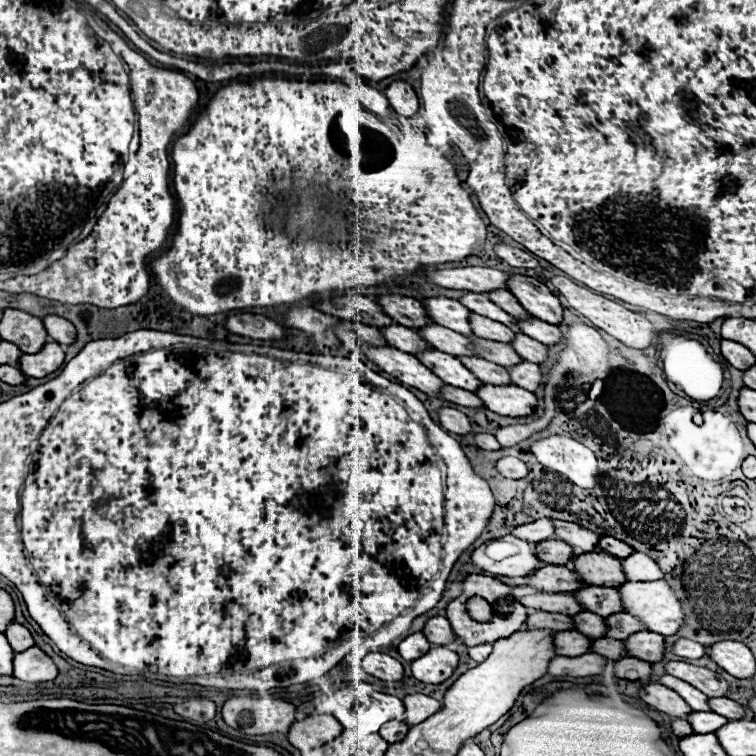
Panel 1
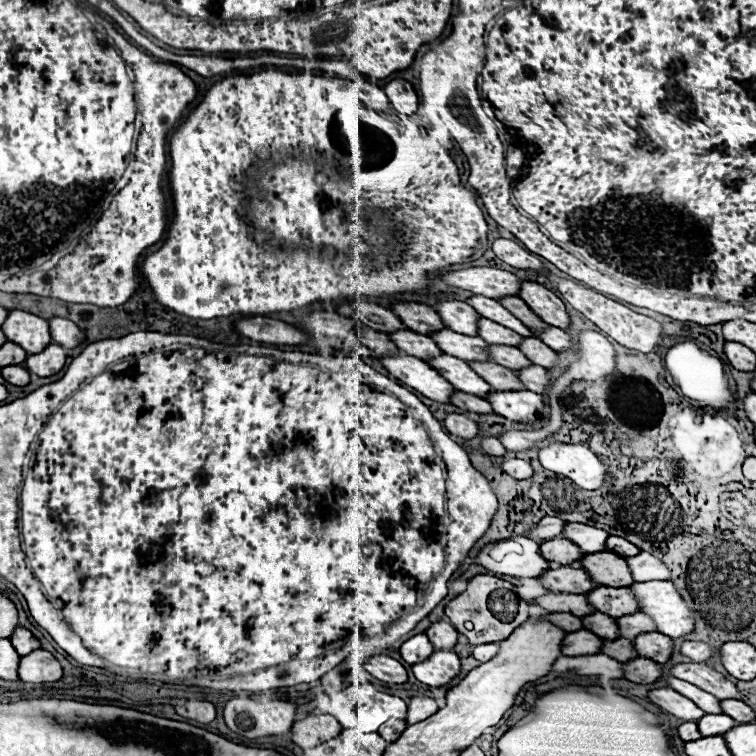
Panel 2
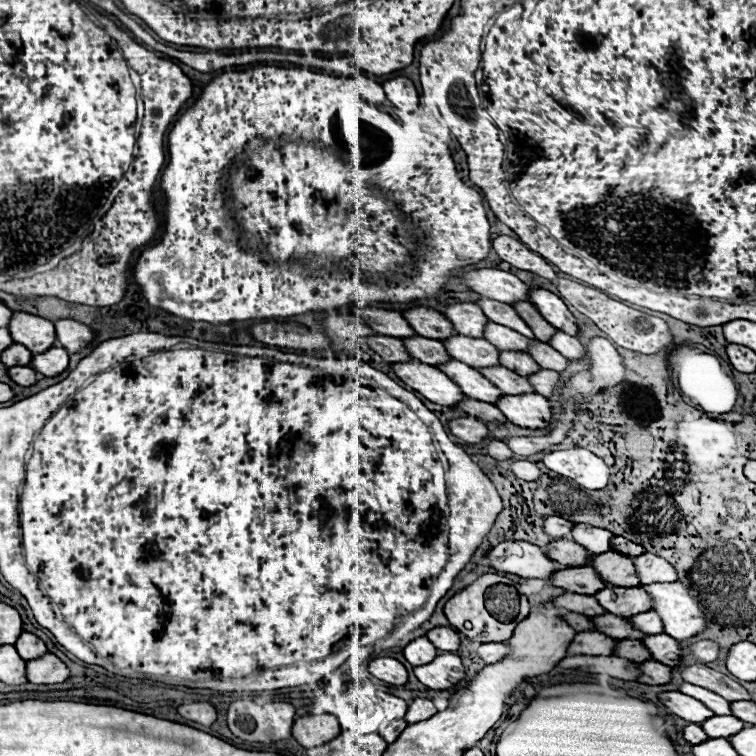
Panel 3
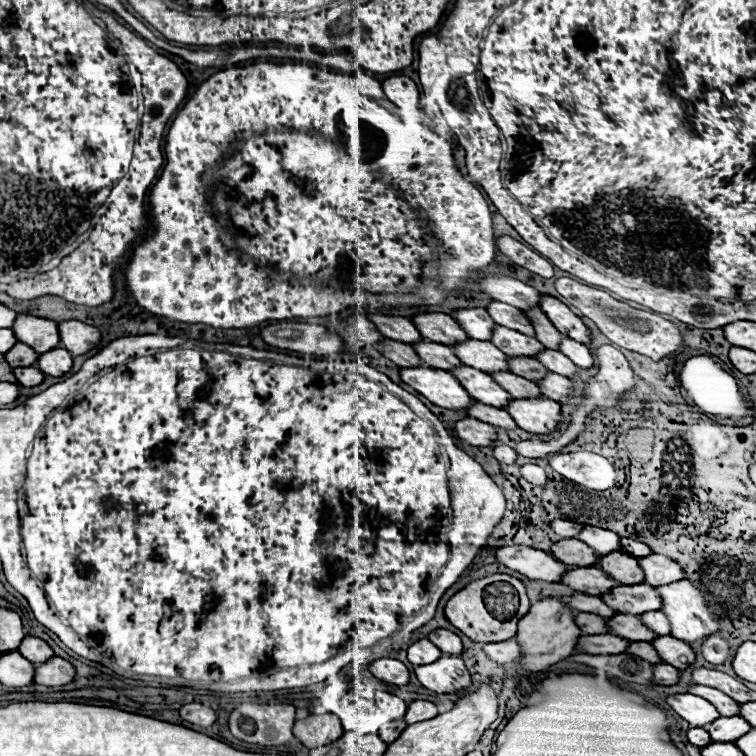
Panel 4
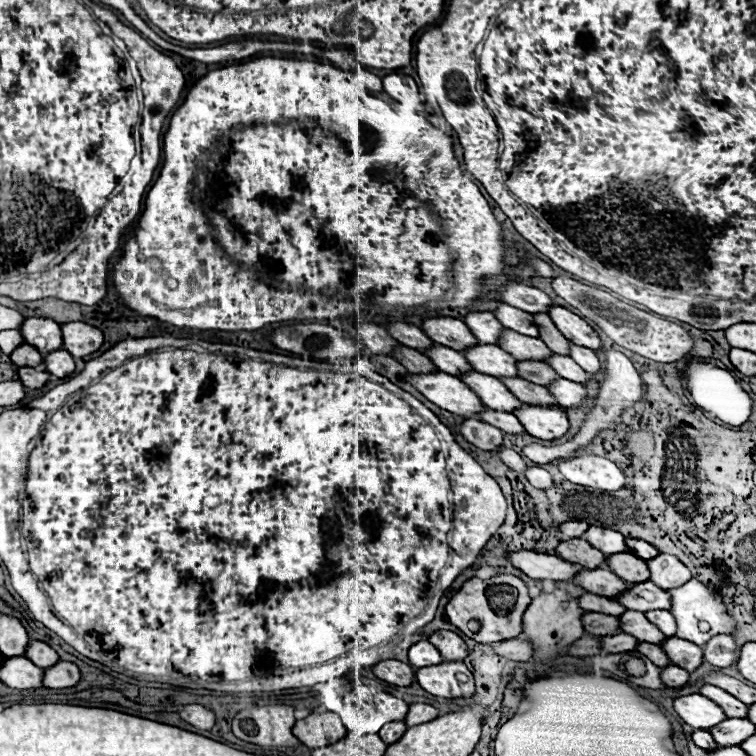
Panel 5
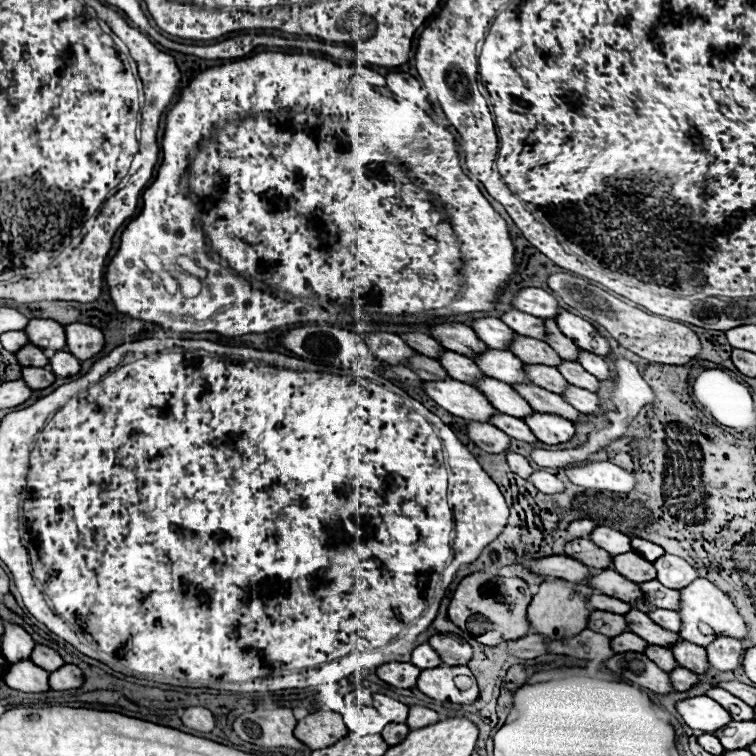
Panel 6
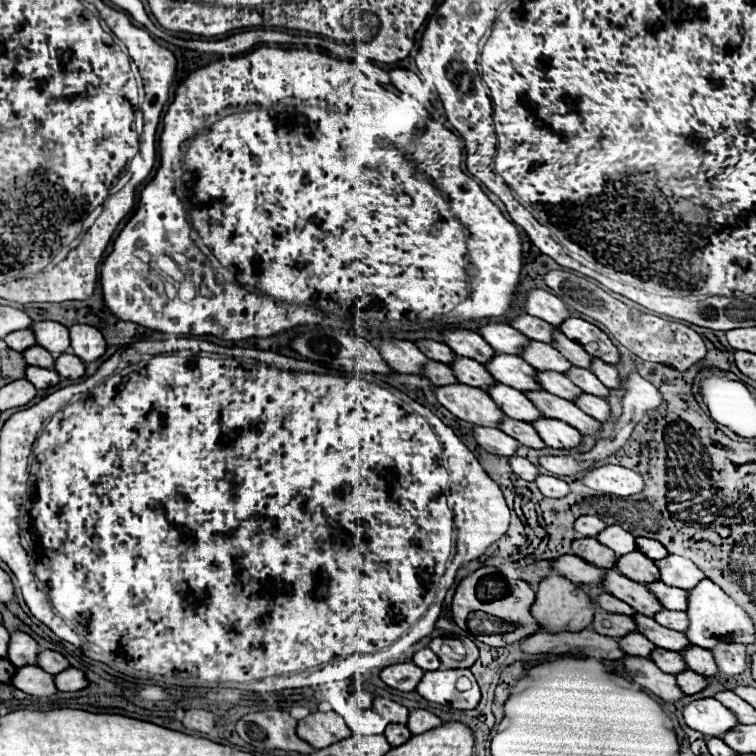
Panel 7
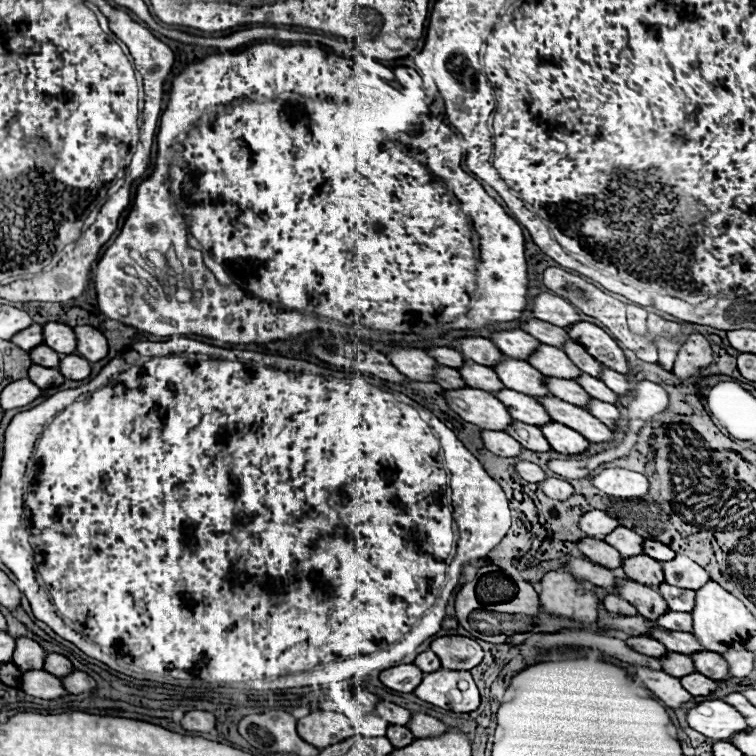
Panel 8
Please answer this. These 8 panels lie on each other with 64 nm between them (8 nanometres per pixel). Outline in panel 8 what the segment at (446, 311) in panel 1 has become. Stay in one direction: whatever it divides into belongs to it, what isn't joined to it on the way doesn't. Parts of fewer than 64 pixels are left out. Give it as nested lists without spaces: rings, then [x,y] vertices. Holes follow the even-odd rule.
[[[498,330],[492,334],[492,342],[508,356],[508,358],[520,358],[528,360],[540,342],[526,334],[524,330]]]

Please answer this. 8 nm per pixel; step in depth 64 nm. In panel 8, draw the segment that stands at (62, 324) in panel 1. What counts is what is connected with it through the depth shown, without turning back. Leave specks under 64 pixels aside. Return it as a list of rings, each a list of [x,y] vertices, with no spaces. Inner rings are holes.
[[[76,326],[74,332],[78,340],[76,354],[84,356],[88,362],[98,362],[108,354],[106,338],[98,330],[92,330],[92,326]]]

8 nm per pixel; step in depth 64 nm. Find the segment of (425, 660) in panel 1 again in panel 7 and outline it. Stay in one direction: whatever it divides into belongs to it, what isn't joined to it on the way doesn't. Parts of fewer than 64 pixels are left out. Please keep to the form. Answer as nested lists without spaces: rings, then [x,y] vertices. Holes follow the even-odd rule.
[[[456,668],[456,670],[432,670],[424,672],[420,684],[416,686],[416,692],[436,704],[452,704],[458,710],[472,710],[480,702],[480,688],[474,682],[474,676],[468,668]],[[466,676],[472,682],[472,688],[466,692],[456,690],[456,680]]]

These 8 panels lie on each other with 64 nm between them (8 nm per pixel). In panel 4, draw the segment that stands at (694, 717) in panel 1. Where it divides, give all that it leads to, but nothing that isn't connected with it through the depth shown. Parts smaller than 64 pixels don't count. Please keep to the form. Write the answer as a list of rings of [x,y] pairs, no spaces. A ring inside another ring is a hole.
[[[730,716],[730,718],[718,718],[716,722],[708,724],[706,730],[710,732],[714,742],[736,742],[742,734],[752,730],[752,726],[742,716]]]

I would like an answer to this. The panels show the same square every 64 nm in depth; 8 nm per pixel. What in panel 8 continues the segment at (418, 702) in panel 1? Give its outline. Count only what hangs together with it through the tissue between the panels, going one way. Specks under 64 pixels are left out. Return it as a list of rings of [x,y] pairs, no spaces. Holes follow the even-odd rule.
[[[414,714],[408,728],[412,730],[412,734],[416,738],[434,738],[434,736],[442,736],[450,730],[446,724],[442,724],[440,720],[432,718],[432,716],[426,716],[426,714]]]

